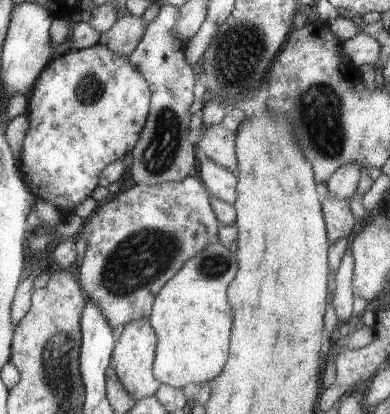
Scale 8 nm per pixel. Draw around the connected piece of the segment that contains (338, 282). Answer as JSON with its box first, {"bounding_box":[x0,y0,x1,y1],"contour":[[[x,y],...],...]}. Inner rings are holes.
{"bounding_box":[331,248,354,324],"contour":[[[347,248],[344,252],[338,269],[331,279],[331,301],[339,324],[347,324],[351,317],[351,303],[353,302],[352,286],[350,283],[354,258]]]}

